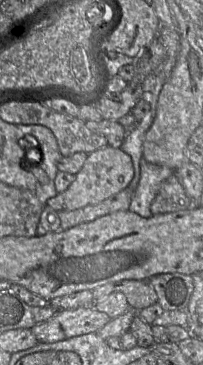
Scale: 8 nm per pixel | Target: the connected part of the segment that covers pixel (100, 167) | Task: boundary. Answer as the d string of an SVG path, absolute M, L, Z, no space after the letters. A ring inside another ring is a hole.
M106 146L89 153L70 186L64 192L48 199L46 206L60 212L73 211L87 205L98 204L127 188L133 177L134 167L131 157L121 148Z

